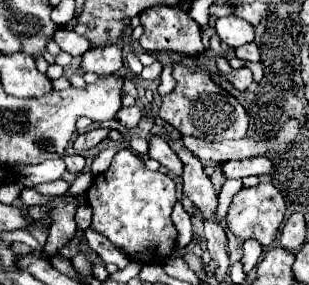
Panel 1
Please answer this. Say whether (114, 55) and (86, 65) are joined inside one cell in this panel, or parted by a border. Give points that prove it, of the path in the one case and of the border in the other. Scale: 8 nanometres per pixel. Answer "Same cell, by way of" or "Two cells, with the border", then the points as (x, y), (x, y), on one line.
Same cell, by way of (101, 63)

